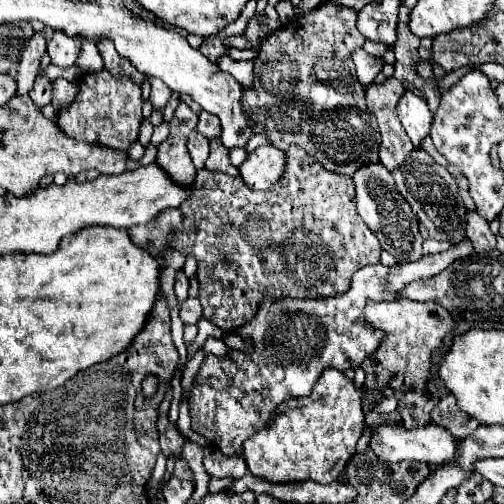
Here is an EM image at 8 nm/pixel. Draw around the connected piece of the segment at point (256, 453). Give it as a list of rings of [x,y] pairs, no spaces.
[[[324,371],[316,381],[316,387],[308,397],[296,397],[280,403],[272,419],[244,441],[244,461],[248,471],[254,477],[266,479],[268,483],[298,483],[298,481],[314,481],[314,483],[332,483],[344,473],[348,459],[356,453],[356,441],[360,439],[364,429],[364,413],[362,413],[362,397],[358,387],[340,371]]]

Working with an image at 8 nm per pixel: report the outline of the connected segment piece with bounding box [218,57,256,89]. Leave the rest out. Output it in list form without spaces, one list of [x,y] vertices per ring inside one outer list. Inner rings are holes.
[[[222,57],[218,61],[218,67],[222,71],[230,73],[232,77],[236,77],[238,83],[244,89],[252,89],[254,87],[254,65],[256,65],[254,59],[250,59],[250,61],[234,61],[232,57]]]

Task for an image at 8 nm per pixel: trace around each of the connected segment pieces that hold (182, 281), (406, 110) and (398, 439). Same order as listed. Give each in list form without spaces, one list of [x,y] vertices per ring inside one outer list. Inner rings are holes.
[[[180,269],[178,273],[176,273],[176,283],[174,283],[174,289],[176,289],[176,297],[178,297],[178,301],[182,303],[184,299],[188,299],[188,277],[184,275],[184,271]]]
[[[406,91],[398,103],[398,117],[414,147],[420,149],[422,139],[428,137],[430,125],[432,125],[432,113],[426,101],[414,91]]]
[[[428,423],[424,427],[416,429],[406,429],[402,425],[376,425],[370,449],[378,455],[378,459],[384,459],[388,463],[398,463],[398,461],[420,461],[420,463],[434,463],[434,465],[444,465],[444,463],[454,463],[458,457],[458,445],[462,439],[454,437],[448,429]]]

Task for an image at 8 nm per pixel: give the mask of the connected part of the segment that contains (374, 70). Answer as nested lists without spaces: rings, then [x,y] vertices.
[[[356,49],[352,51],[352,61],[356,65],[356,75],[358,75],[358,81],[366,87],[374,81],[374,77],[382,71],[382,59],[380,57],[374,57],[374,55],[368,55],[364,49]]]

